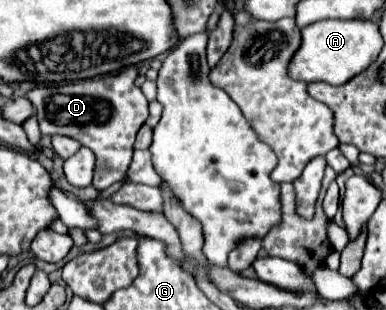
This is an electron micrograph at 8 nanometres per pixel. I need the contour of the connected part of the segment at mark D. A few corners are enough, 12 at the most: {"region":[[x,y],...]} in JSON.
{"region":[[137,68],[27,92],[41,132],[125,178],[147,98]]}

